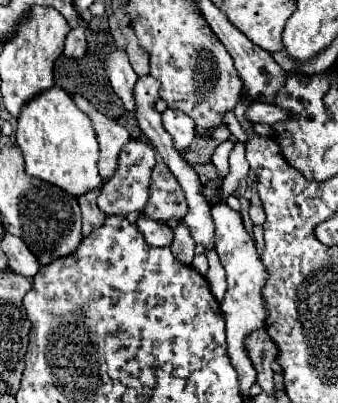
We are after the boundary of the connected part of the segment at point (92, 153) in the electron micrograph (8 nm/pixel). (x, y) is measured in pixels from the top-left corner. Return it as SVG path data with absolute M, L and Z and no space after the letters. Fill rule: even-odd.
M53 86L27 102L17 122L17 146L25 158L25 172L53 186L59 186L67 194L79 198L103 186L103 178L97 170L99 146L87 114L83 114L71 100L71 96Z

